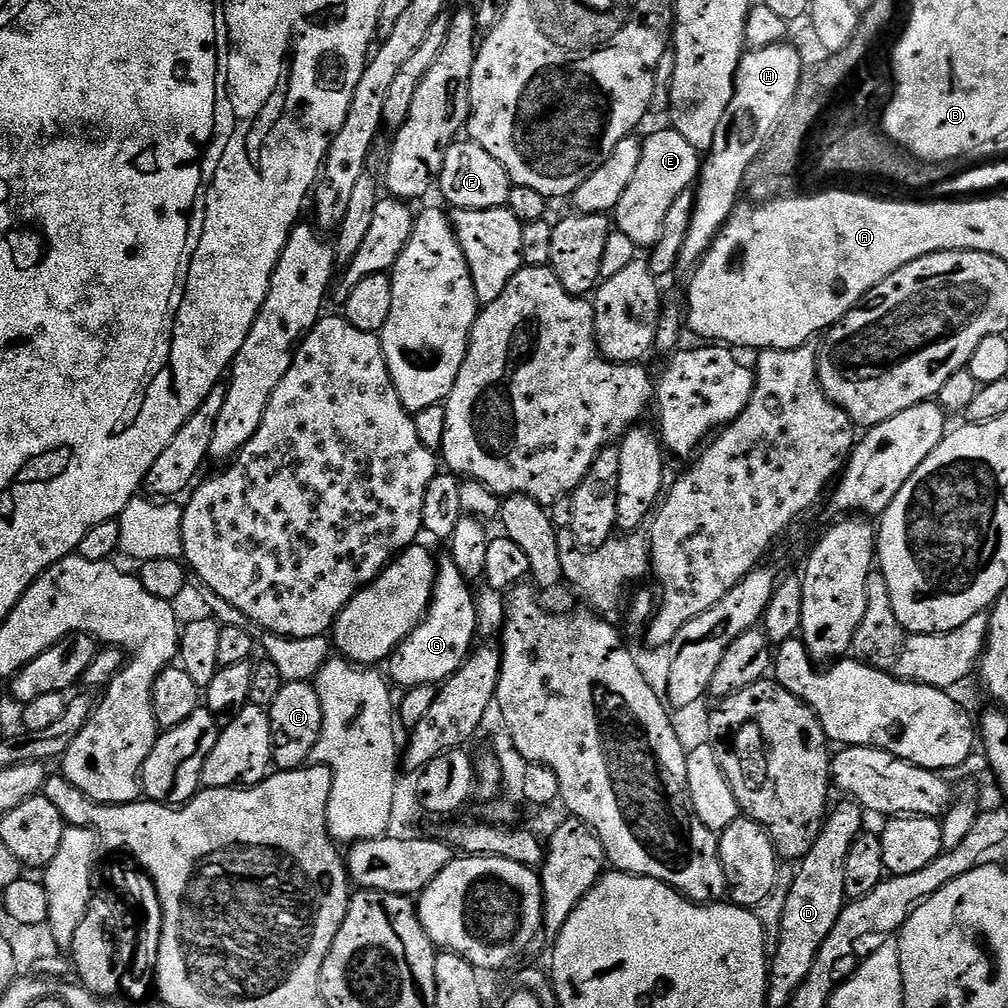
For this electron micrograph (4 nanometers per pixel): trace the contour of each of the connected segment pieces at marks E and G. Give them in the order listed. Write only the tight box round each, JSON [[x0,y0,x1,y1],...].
[[614,126,701,250],[386,555,477,689]]

